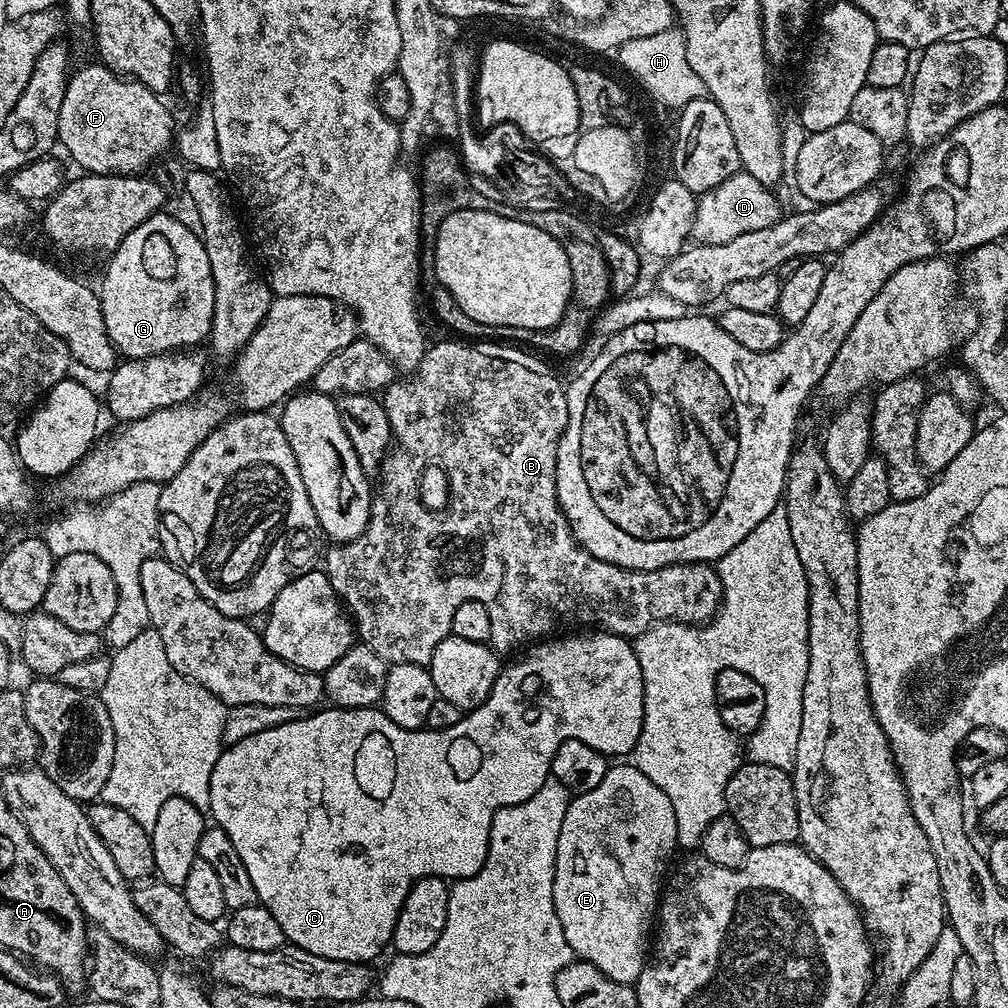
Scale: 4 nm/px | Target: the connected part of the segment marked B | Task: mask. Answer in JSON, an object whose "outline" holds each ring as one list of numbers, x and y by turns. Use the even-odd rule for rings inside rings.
{"outline":[[452,338,456,340,444,340,441,344,436,344,425,351,424,357,420,359,420,366,415,374,409,375,407,378,393,379,392,383,384,389,382,393,382,403,386,410,386,418,390,422,390,430,392,431,392,439,394,441,389,453,384,458,384,463,380,466,378,479,380,479,380,488,378,484,378,494,372,498,372,517,366,526,366,530,358,538,354,538,348,544,332,546,332,549,325,551,322,556,322,570,330,578,332,589,336,591,337,596,346,605,347,611,350,613,351,619,354,621,355,631,358,633,359,643,364,644,370,650,374,650,374,654,378,654,378,658,382,658,385,664,391,666,393,664,422,664,425,666,431,665,432,652,438,646,438,642,442,642,446,637,452,635,452,619,454,618,454,610,458,610,458,606,462,606,462,602,482,602,482,606,486,606,486,610,490,614,490,626,492,627,492,639,490,647,497,654,505,654,511,648,523,649,525,646,531,645,533,642,539,642,545,638,551,637,553,634,559,633,563,624,592,624,597,629,610,632,614,636,622,636,625,638,635,638,642,635,653,624,659,624,666,620,676,620,679,624,702,625,710,621,720,608,720,602,723,598,722,582,719,580,717,569,711,563,701,562,698,564,671,564,665,568,658,570,650,570,649,572,639,572,638,570,630,570,629,568,619,568,605,560,599,560,589,554,585,548,581,548,576,543,576,538,572,534,572,528,568,525,568,520,564,516,564,512,560,509,560,504,556,501,556,455,558,454,558,442,562,438,562,434,566,430,566,422,568,421,568,393,565,385,560,385,560,380,556,376,551,376,548,373,548,368,539,360,541,357,527,356,525,349,520,346,509,346,504,342,465,342,460,338],[427,464,441,464,444,467,444,472,448,475,448,488,452,491,452,501,449,502,448,508,452,513,449,516,435,516,430,509,424,508,424,504,420,501,420,475,424,472,424,467]]}

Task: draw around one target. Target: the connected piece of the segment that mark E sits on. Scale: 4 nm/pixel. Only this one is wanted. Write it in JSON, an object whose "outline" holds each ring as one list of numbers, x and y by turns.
{"outline":[[631,762,613,763,609,767,606,778,602,778,602,782,598,782,598,786,594,786,594,790,586,790,573,795,569,799,566,818,562,818,562,830,558,834,556,877,554,878,554,910,558,910,558,922,562,922,562,934,566,934,566,942,570,942,573,953,579,959,598,966,598,970,602,970,602,974,606,974,606,978,614,978,614,982,635,985,637,978,642,974,646,963,646,953,650,948,650,937,654,932,654,921,658,916,662,881,666,876,664,860,671,858,672,851,677,851,677,834,678,826,674,818,674,806,670,806,670,798,666,798,666,794,662,794,662,790,658,790,658,786,654,786,654,782,650,782,650,778,646,778,646,774,642,774,642,770,638,770,635,764]]}

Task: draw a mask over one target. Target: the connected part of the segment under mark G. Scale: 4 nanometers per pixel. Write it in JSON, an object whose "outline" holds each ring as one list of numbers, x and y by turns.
{"outline":[[167,211,155,212,134,230,111,253,104,281,98,284,104,329,121,357,144,360,148,356,161,356,164,352,192,350,209,339,214,318,214,278,210,258,206,258,204,241,180,220,167,216]]}

